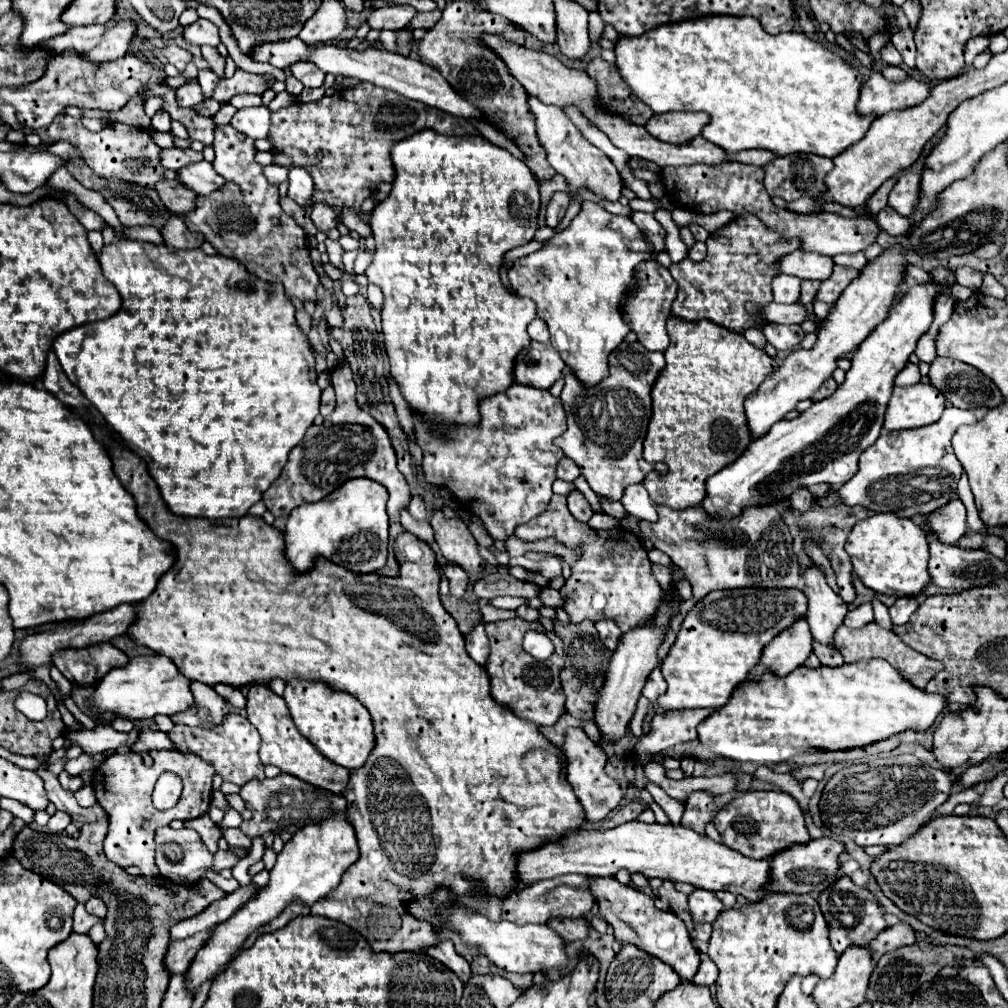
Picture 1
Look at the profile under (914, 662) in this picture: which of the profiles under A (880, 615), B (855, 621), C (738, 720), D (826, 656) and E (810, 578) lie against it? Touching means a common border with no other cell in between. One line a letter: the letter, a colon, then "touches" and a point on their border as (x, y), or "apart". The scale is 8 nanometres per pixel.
A: touches (881, 626)
B: touches (856, 627)
C: touches (892, 666)
D: touches (839, 652)
E: touches (834, 633)

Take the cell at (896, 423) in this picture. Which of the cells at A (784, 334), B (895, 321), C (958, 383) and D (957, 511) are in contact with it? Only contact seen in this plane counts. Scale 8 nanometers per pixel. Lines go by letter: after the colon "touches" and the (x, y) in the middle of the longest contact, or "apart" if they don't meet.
A: apart
B: touches (886, 407)
C: touches (938, 390)
D: apart

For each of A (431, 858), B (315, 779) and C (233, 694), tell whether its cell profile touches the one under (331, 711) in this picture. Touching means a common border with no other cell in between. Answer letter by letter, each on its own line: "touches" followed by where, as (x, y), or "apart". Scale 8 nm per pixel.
A: touches (353, 697)
B: touches (309, 739)
C: apart

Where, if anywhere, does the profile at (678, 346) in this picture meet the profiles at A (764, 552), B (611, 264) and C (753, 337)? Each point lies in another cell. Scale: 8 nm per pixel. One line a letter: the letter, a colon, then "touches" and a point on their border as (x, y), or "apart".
A: touches (675, 508)
B: apart
C: touches (750, 342)

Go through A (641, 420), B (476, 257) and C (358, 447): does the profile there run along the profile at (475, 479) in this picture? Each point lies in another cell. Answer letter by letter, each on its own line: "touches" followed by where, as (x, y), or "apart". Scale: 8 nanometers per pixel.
A: touches (565, 428)
B: touches (462, 423)
C: apart

